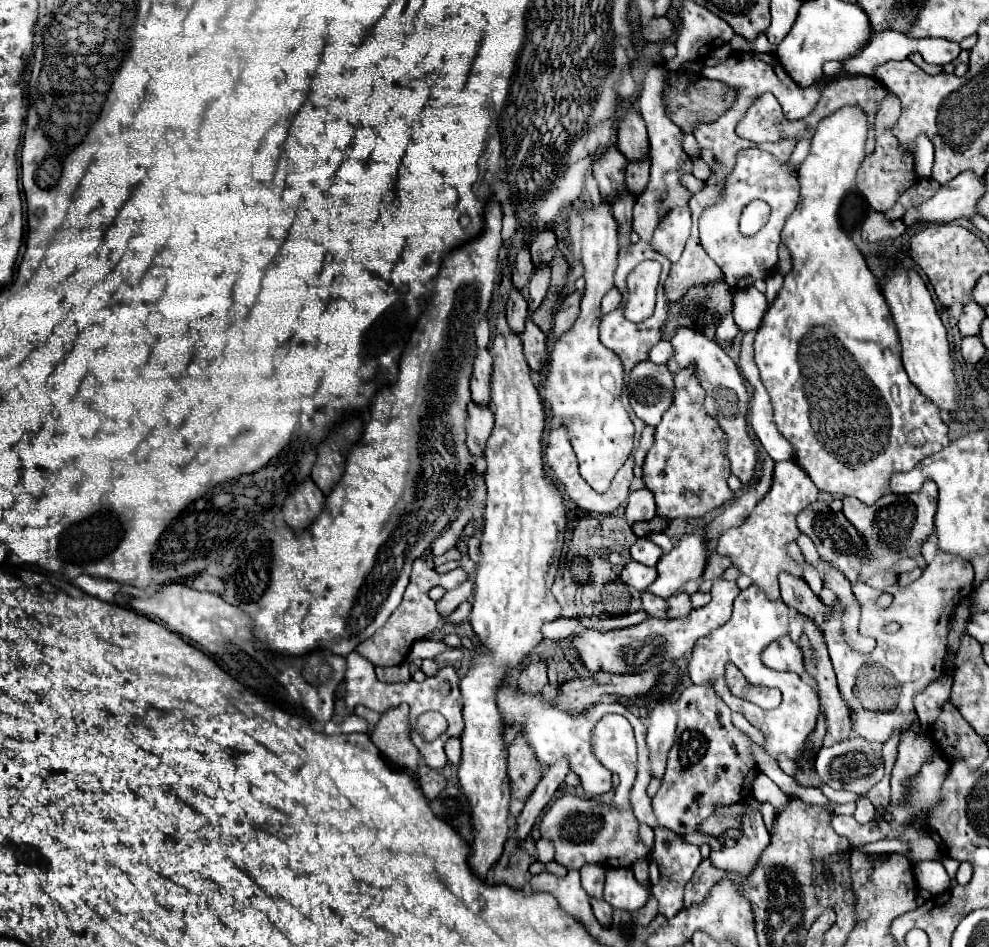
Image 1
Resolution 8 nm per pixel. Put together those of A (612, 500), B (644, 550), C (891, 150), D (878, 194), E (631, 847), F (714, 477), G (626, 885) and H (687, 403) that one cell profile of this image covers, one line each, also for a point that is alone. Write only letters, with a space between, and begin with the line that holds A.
A
B
C D
E
F H
G

